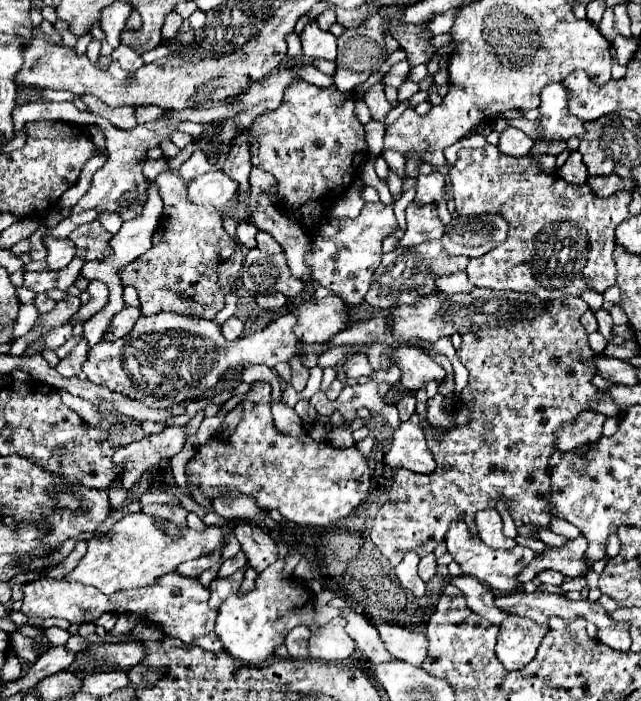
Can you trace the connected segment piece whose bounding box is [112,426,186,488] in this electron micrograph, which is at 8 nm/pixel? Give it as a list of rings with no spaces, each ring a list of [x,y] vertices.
[[[186,426],[166,428],[162,434],[152,434],[144,442],[124,446],[114,454],[114,464],[124,468],[124,486],[132,488],[134,482],[150,468],[158,468],[164,458],[176,456],[186,444]]]

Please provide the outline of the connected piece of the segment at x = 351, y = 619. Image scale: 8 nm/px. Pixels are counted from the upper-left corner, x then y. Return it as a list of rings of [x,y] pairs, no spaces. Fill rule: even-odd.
[[[342,610],[342,616],[350,624],[350,636],[358,644],[358,648],[370,658],[370,662],[390,662],[392,656],[388,650],[384,650],[384,642],[380,642],[380,636],[376,634],[376,628],[358,612],[354,610]]]

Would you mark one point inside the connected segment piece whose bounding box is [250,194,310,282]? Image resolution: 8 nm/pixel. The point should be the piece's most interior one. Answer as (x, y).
(294, 240)

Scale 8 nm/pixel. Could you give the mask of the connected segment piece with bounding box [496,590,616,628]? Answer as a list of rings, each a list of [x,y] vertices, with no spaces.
[[[516,590],[510,594],[496,594],[496,608],[500,608],[506,614],[518,614],[530,618],[538,624],[546,624],[548,618],[552,616],[560,616],[566,622],[584,618],[596,624],[598,628],[616,624],[616,620],[612,620],[604,612],[600,602],[590,602],[590,600],[574,602],[562,594],[550,594],[542,590],[534,590],[530,594],[524,590]]]

